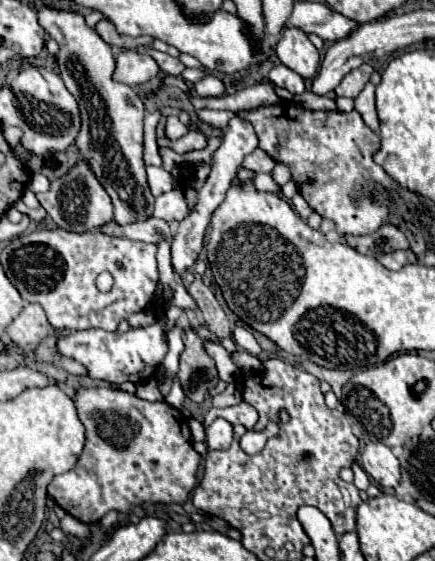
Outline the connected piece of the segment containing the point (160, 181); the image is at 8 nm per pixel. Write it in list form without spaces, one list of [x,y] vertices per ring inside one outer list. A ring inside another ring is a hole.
[[[147,168],[149,170],[149,186],[155,196],[169,192],[173,188],[173,176],[163,168]]]

